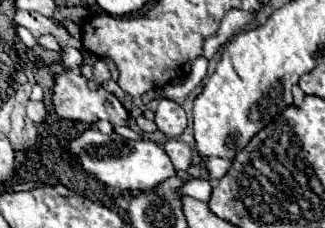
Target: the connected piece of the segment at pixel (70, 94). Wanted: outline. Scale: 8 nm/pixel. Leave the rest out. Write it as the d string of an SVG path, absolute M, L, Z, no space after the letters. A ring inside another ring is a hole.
M63 70L61 74L55 76L55 84L51 88L51 102L53 102L55 114L65 120L95 124L99 118L107 118L113 126L129 126L129 112L113 94L109 94L103 86L99 86L97 90L91 90L87 84L87 78L71 70Z

